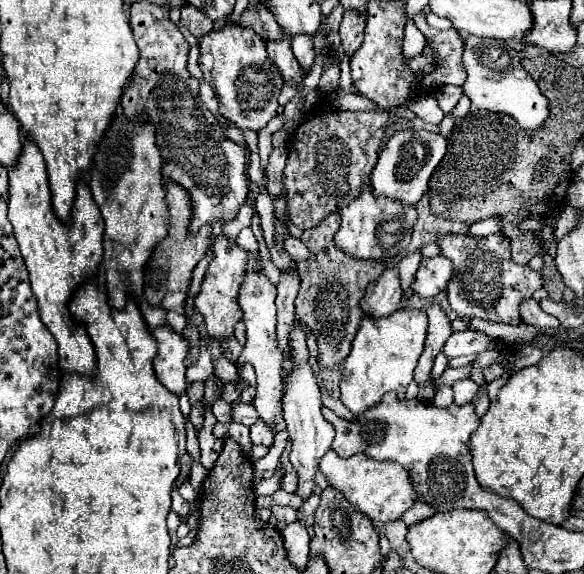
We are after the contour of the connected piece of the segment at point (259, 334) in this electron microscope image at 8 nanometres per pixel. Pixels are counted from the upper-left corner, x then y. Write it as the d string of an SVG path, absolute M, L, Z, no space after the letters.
M250 257L248 259L248 269L246 269L246 281L244 281L244 287L240 287L240 307L242 307L242 321L246 325L246 345L244 345L244 351L236 363L238 375L244 361L252 363L254 369L256 369L256 379L258 379L258 385L256 385L256 399L254 399L254 407L258 411L258 415L268 421L270 425L274 425L276 431L284 431L286 425L284 425L284 419L282 419L282 405L280 405L280 399L282 399L282 353L276 349L276 305L274 305L274 299L276 299L276 287L262 275L262 273L256 273L254 271L254 265L256 261Z

